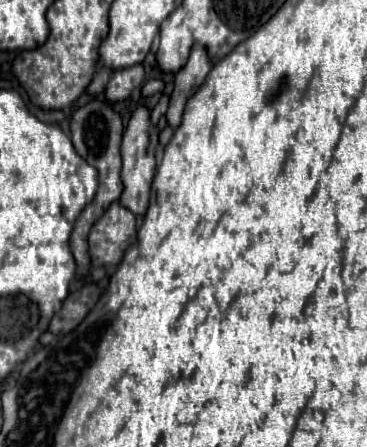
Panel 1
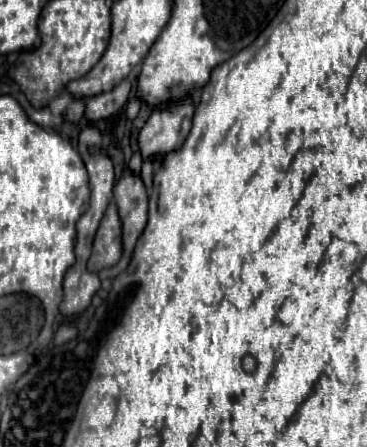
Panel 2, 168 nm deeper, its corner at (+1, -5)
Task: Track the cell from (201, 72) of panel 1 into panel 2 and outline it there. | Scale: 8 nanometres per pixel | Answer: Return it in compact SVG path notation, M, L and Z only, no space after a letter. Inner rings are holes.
M183 99L171 103L161 111L153 111L139 133L139 149L143 161L161 161L167 153L177 151L187 139L193 121L193 103Z

